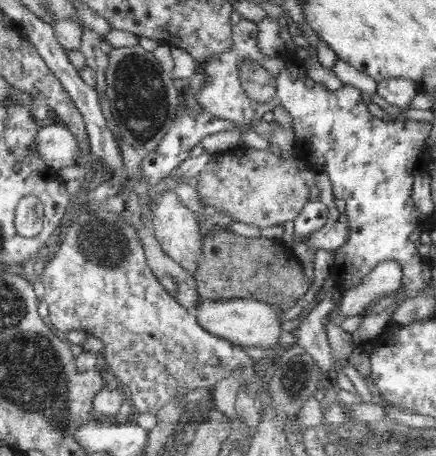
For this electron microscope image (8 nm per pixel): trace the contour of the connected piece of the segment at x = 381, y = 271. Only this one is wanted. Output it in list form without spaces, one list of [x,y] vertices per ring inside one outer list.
[[[380,261],[356,287],[344,291],[342,307],[340,311],[331,311],[330,319],[340,326],[343,315],[360,314],[372,301],[397,293],[402,288],[402,279],[404,272],[400,261]]]

